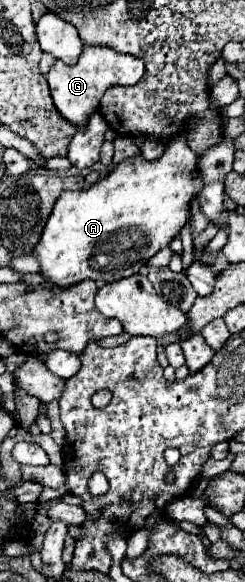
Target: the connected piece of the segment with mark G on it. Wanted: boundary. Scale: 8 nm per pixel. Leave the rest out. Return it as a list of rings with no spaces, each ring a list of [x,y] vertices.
[[[84,44],[82,54],[76,64],[52,64],[50,72],[46,74],[46,80],[50,84],[50,92],[54,98],[54,106],[60,110],[60,114],[74,122],[76,126],[84,128],[86,118],[98,108],[100,98],[108,86],[114,84],[136,84],[144,74],[144,62],[138,56],[132,54],[120,54],[108,46],[94,46],[94,44]]]

